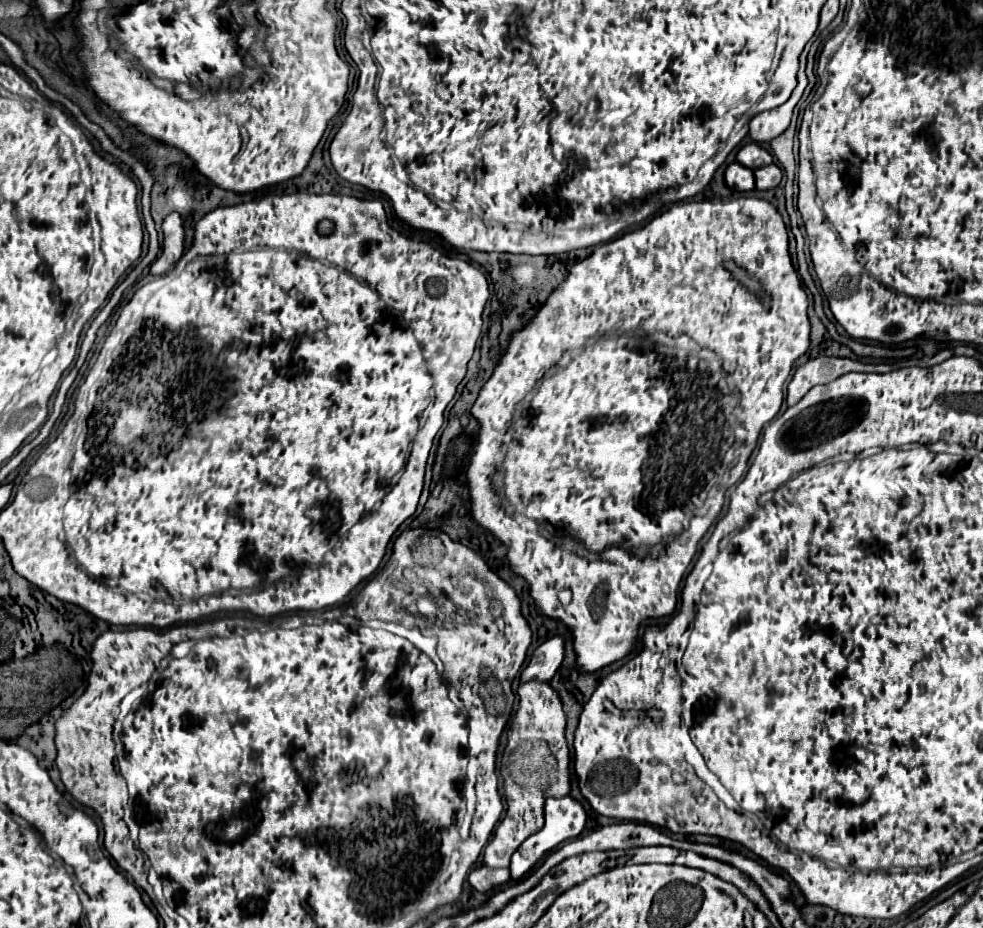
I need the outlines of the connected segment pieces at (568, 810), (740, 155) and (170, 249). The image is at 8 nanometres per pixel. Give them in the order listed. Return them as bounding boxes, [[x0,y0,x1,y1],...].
[[511,796,585,880],[737,142,773,170],[151,212,185,276]]

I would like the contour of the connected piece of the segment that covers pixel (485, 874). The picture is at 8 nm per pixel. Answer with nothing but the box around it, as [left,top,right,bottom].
[469,866,509,892]

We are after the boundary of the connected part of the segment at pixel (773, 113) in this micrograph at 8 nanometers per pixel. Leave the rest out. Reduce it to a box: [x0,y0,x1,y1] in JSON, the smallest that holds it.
[749,82,807,142]

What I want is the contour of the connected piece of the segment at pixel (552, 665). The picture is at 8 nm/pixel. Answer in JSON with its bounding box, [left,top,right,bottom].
[521,636,565,684]

